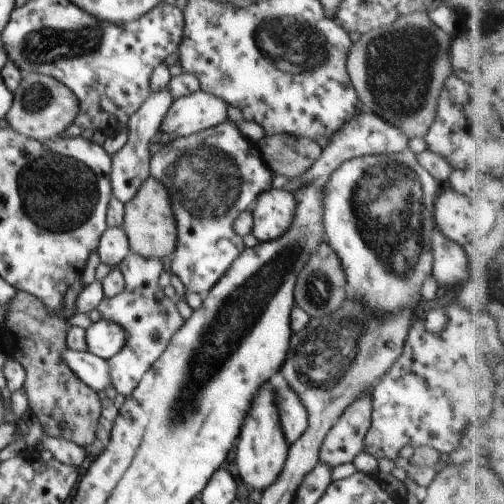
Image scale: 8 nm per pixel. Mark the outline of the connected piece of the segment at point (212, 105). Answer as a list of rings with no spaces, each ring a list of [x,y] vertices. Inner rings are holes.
[[[198,89],[190,96],[173,100],[160,124],[160,132],[173,134],[175,138],[198,134],[224,122],[228,106],[222,98]]]

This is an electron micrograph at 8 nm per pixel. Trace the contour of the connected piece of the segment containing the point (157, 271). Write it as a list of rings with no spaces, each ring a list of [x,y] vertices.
[[[130,253],[117,267],[124,275],[125,289],[112,298],[105,296],[97,310],[102,319],[115,322],[126,332],[126,344],[107,361],[111,385],[118,393],[129,397],[144,374],[162,356],[170,339],[184,326],[185,319],[176,308],[175,299],[168,298],[160,288],[159,278],[164,271],[162,259]]]

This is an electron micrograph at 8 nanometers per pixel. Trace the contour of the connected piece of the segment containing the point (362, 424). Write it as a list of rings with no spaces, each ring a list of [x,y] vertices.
[[[360,395],[326,434],[320,449],[319,461],[330,468],[353,463],[354,458],[364,451],[364,437],[371,425],[372,399]]]

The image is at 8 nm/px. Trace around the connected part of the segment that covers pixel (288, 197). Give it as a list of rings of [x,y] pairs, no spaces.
[[[268,188],[255,201],[252,208],[254,222],[252,234],[259,242],[280,237],[292,226],[296,212],[296,200],[291,191]]]

